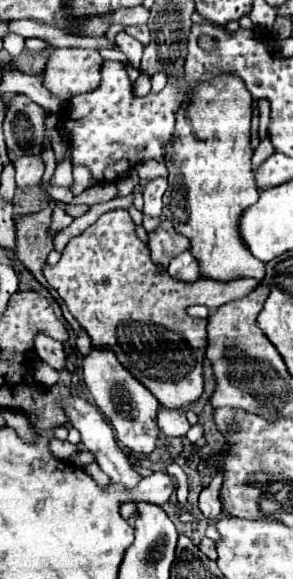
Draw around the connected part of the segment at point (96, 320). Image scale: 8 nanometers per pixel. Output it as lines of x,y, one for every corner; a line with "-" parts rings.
114,209
114,211
108,211
108,213
100,215
94,225
90,225
78,237
70,239
70,243
66,245
60,261
56,265
44,265
44,275
46,275
48,283
58,291
58,295
62,297
62,301
66,303
66,307
70,309
70,313
76,317
76,321
80,323
80,327
86,329
88,337
92,339
92,345
96,349
100,347
100,349
112,351
118,357
118,361
124,365
124,369
128,369
160,401
160,405
164,409
180,409
180,407
186,407
188,403
196,401
202,395
202,387
204,387
204,381
202,381
202,361
204,361
204,351
206,351
206,343
208,343
206,341
206,323
208,321
206,319
192,319
192,317
188,317
186,315
186,307
188,305
194,305
194,303
200,303
200,305
224,305
224,303
228,303
232,299
242,299
244,295
252,293
260,285
260,281
256,281
256,279
238,279
238,281
232,281
232,283
216,283
212,279
198,279
196,283
186,285
186,283
180,283
180,281
172,279
168,273
160,273
160,269
150,261
148,247
138,239
136,229
134,229
134,223
132,223
132,219
130,219
130,215
128,215
126,209

